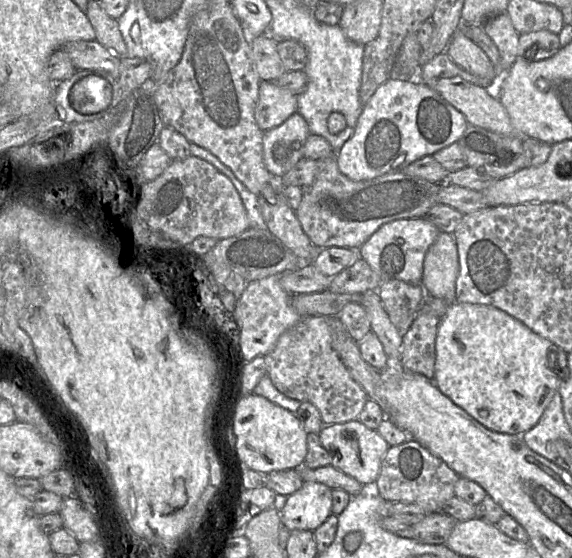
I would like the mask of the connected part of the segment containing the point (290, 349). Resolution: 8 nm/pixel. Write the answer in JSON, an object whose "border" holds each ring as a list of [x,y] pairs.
{"border":[[[305,316],[287,329],[277,340],[274,348],[266,354],[267,375],[274,386],[284,395],[300,402],[312,403],[321,414],[324,425],[345,423],[358,419],[368,399],[363,388],[352,378],[350,372],[332,346],[331,319],[338,316]]]}

